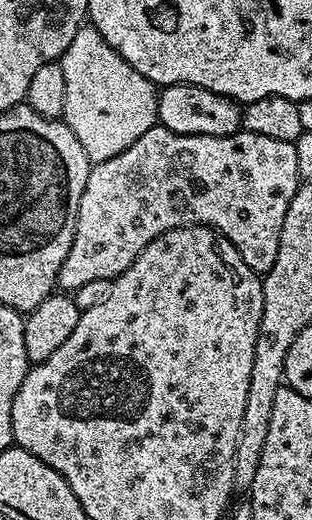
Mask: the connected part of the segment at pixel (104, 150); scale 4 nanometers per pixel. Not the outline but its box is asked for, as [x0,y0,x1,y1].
[59,23,158,163]

